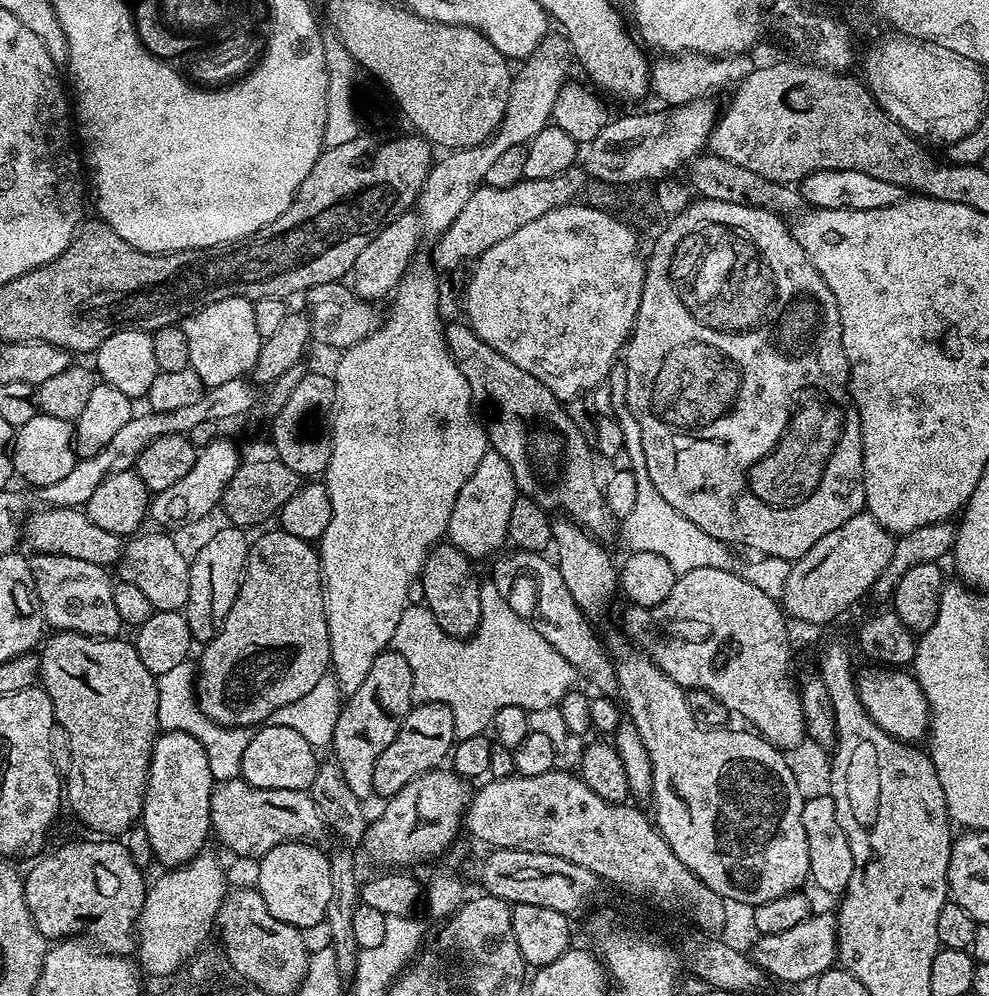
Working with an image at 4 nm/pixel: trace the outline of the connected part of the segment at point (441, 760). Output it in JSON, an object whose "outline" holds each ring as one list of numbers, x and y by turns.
{"outline":[[442,702,417,703,406,714,394,742,390,742,390,746,378,754,378,762,374,762,373,793,381,798,398,794,406,782,441,767,449,759,456,741,456,723,450,706]]}

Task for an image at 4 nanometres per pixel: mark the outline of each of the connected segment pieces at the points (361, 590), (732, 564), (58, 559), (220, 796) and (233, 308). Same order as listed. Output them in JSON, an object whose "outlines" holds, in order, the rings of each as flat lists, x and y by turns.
{"outlines":[[[413,263,404,273,391,297,392,313,386,316,380,327,375,328,366,338,362,338,362,342,343,349,341,356,344,357,337,362,336,372,334,371,336,407,332,410,332,453,328,468,322,473,322,483,328,487,332,517,330,526,326,526,326,530,320,535,318,551,320,573,324,579,326,626,330,634,330,654,332,655,330,672,345,697,352,696,354,690,358,690,358,686,366,682,366,674,370,674,370,666,374,666,374,658,378,658,378,654,385,652,391,645,394,630,398,630,398,618,402,618,404,609,410,604,408,591,414,588,414,581,420,575,428,550,435,548,445,539,450,514,454,510,454,502,458,502,458,490,466,486,466,478,474,474,478,462,482,462,482,454,490,451,488,433,484,431,483,423,474,415,468,380,462,374,462,370,458,370,444,341,446,324,445,321,440,321,440,284,436,281,435,274,437,275,431,263]],[[628,442,624,445,623,455,628,456,627,467,632,470,637,482,638,494,635,499,634,510,622,520,618,532,629,544,632,552,649,552,666,558,670,566,678,574,698,570,699,568,713,568,714,570,733,571,737,567,736,556,731,547,721,540,710,538,706,530,694,526,690,518,678,514,658,490,654,490,654,482,650,482,650,474,646,474,646,454,642,454,642,446,638,442]],[[41,552,31,557,32,577,38,594,40,609,44,615,44,623,56,632,77,632,83,636,97,636,99,640,116,638,121,635,122,625,118,618,118,609,114,607,114,583,105,569,94,562,82,562,82,558,70,558,62,554,46,554]],[[242,779,226,780,217,783,212,790,210,802,210,818,212,819,212,832,236,856,249,856,252,862,259,861,274,846,289,842,316,842,320,835,325,835,326,825,316,803,312,801,308,792,298,790,262,790,255,788]],[[235,296,222,298,222,302,210,302,210,306,198,310,193,316,185,316,182,327,186,334,186,343,190,345,188,366,197,372,205,389,222,386,222,382,230,382,230,378,247,377,255,369,262,338,258,334,257,324,254,323,253,301]]]}

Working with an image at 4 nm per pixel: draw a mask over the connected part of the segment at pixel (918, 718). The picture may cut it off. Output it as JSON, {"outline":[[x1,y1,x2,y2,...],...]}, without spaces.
{"outline":[[868,666,856,677,856,693,859,700,875,720,875,724,897,740,905,743,915,743,927,735,929,706,922,688,918,686,916,677,909,671,900,668,885,668,882,666]]}

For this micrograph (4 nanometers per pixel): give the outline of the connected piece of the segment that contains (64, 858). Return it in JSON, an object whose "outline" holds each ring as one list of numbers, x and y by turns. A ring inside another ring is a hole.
{"outline":[[92,839,96,840,72,840,35,861,37,864,29,870,28,876,26,872,23,877,26,906,30,910,30,918,34,918,34,926,49,942,87,938,99,951,110,956,128,956,136,948,136,923,140,921,144,905,146,879,140,873,135,858,128,853,127,846,119,844,119,839]]}

